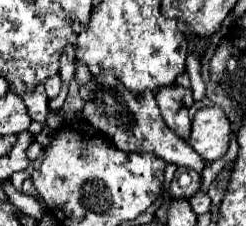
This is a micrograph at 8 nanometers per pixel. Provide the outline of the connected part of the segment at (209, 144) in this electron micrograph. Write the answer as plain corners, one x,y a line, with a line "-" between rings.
216,105
200,107
192,121
190,145
202,159
216,161
228,151
230,141
230,121
226,119
224,111

